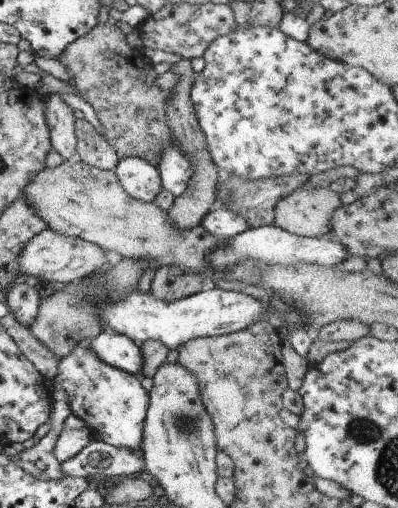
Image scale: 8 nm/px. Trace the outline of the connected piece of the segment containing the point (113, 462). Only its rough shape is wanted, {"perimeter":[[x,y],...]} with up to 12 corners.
{"perimeter":[[93,441],[60,463],[72,478],[135,477],[142,451]]}

